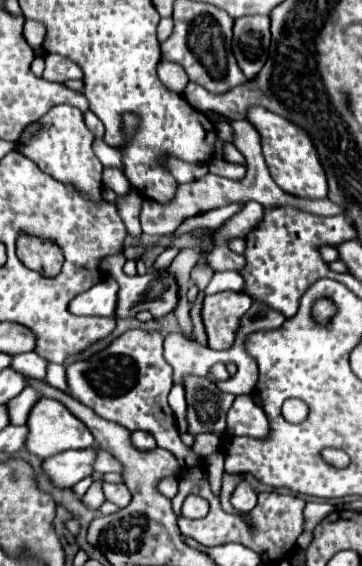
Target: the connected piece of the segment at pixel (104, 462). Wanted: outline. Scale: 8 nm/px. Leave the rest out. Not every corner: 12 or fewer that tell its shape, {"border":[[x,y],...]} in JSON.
{"border":[[108,452],[96,454],[96,478],[108,472],[122,474],[122,464]]}

